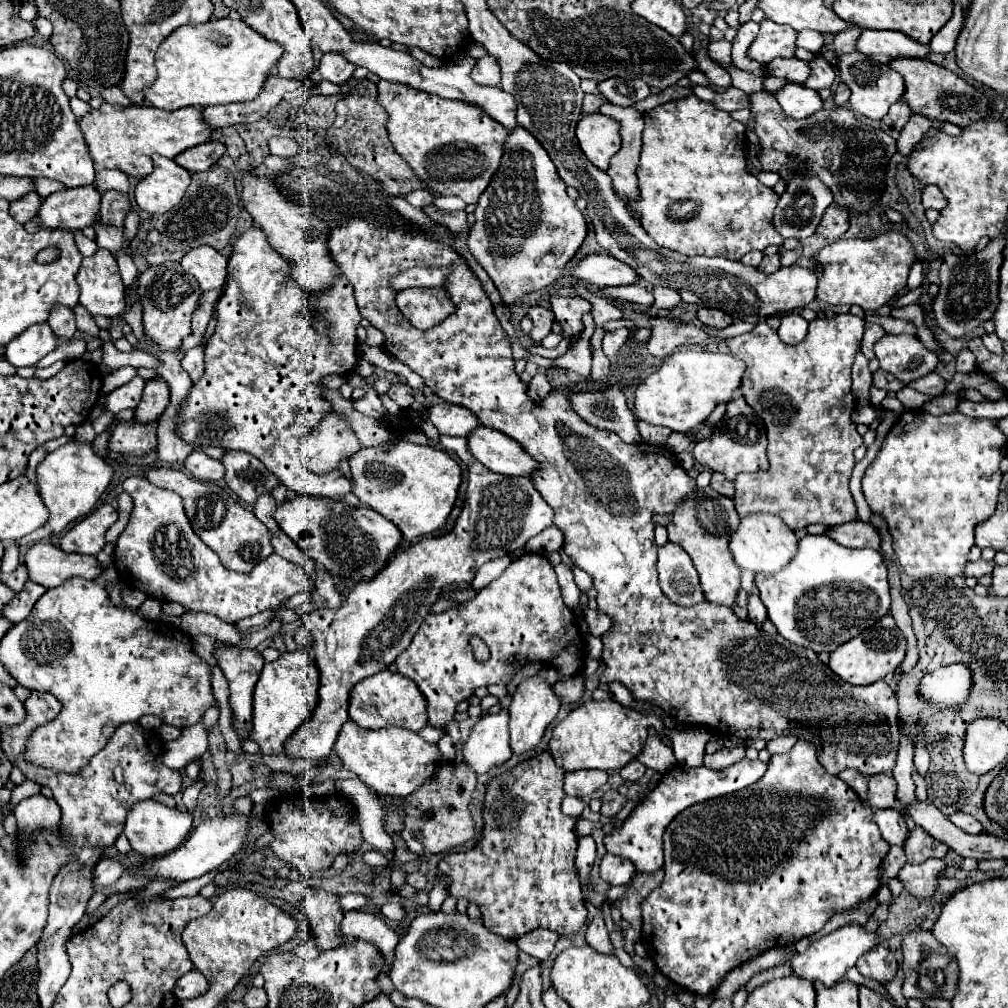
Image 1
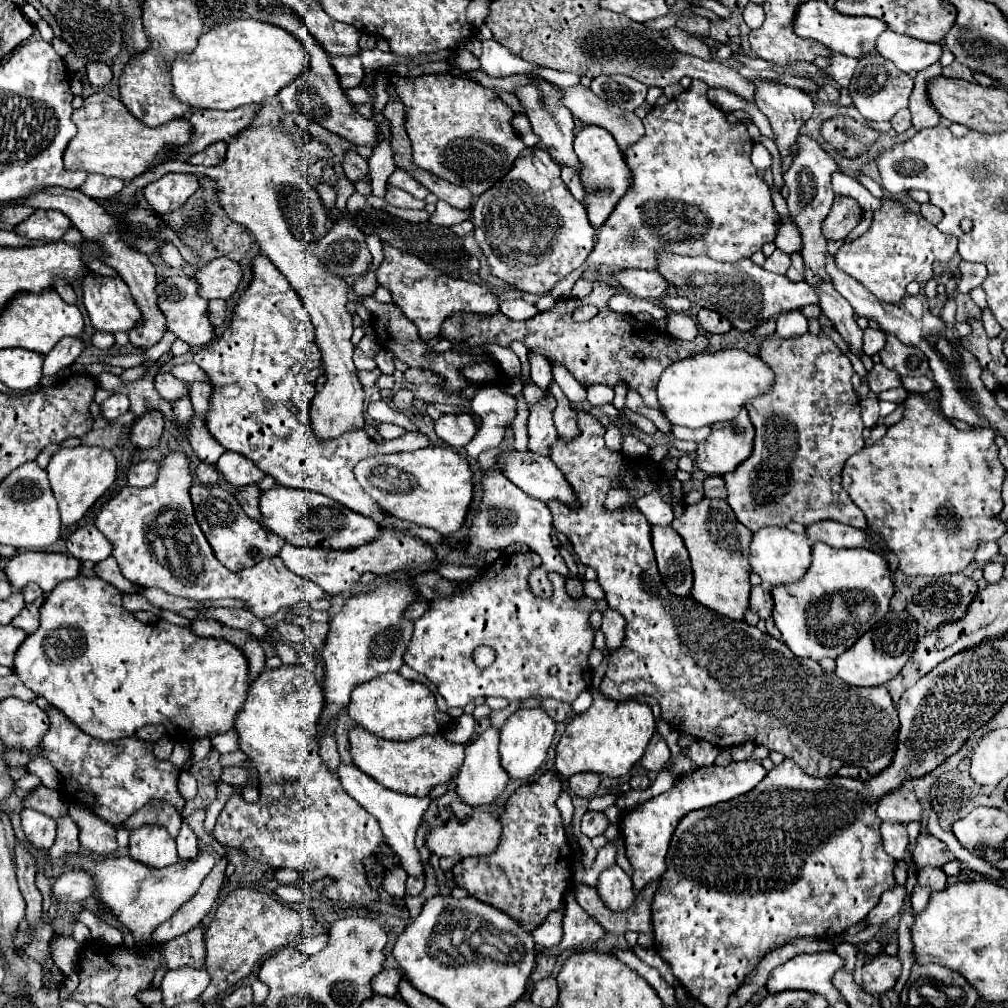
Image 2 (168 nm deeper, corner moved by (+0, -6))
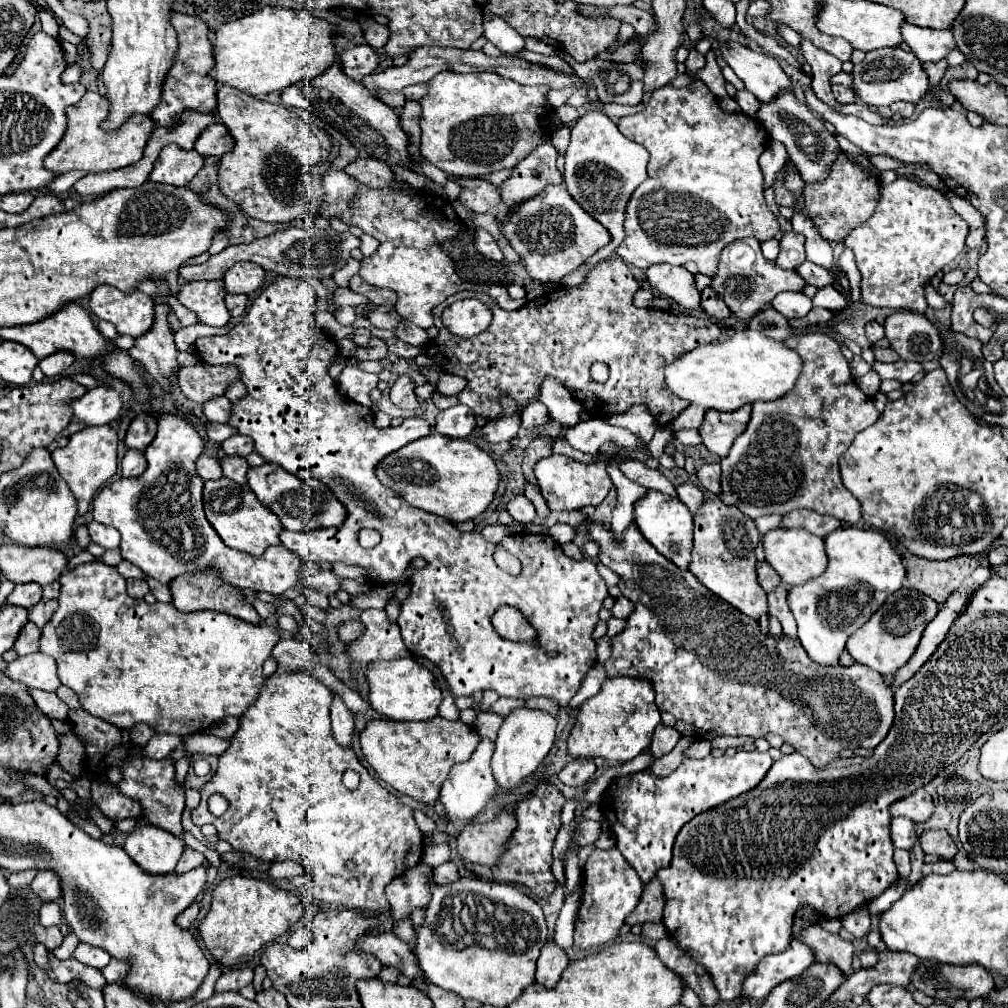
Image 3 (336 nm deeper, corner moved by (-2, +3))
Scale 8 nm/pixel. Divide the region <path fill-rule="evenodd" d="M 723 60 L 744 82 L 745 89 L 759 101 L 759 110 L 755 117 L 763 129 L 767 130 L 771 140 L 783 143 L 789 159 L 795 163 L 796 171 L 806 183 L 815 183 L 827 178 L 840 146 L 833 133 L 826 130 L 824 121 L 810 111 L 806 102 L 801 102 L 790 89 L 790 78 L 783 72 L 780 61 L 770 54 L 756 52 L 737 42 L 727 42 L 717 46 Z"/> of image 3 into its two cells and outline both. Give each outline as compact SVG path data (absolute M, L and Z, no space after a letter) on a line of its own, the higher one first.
M737 42L724 43L717 50L758 101L774 101L778 94L790 89L790 78L783 72L780 61L770 54L756 52Z
M791 89L782 91L774 101L759 101L755 117L763 124L771 140L777 140L787 147L788 158L795 163L796 171L806 183L827 178L837 154L840 154L840 146L833 133L826 130L824 121L814 111L810 111L806 102L798 100Z

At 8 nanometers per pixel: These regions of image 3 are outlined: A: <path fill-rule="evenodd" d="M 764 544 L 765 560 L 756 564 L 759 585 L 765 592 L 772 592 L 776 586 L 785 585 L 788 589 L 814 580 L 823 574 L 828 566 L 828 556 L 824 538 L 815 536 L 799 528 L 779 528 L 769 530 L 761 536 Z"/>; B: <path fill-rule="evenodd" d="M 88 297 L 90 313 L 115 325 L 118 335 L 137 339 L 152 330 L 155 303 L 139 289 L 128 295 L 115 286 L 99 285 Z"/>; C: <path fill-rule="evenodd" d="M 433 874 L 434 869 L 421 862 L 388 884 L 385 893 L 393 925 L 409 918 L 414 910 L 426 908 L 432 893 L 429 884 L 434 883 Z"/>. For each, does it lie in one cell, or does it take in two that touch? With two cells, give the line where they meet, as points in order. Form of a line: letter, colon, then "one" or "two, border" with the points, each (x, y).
A: two, border (765, 559), (780, 577), (782, 584)
B: one
C: one

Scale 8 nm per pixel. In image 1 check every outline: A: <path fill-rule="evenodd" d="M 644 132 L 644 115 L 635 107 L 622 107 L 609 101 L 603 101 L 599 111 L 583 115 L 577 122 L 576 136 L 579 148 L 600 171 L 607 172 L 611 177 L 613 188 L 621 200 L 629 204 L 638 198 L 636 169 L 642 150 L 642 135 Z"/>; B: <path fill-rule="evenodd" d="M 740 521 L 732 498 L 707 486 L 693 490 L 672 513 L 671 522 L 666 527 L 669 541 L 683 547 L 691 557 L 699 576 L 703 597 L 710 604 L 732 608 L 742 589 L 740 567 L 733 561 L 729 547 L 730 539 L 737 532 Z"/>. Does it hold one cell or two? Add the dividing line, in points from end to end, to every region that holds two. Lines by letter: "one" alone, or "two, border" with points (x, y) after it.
A: two, border (598, 112), (615, 121), (621, 142), (606, 171)
B: one

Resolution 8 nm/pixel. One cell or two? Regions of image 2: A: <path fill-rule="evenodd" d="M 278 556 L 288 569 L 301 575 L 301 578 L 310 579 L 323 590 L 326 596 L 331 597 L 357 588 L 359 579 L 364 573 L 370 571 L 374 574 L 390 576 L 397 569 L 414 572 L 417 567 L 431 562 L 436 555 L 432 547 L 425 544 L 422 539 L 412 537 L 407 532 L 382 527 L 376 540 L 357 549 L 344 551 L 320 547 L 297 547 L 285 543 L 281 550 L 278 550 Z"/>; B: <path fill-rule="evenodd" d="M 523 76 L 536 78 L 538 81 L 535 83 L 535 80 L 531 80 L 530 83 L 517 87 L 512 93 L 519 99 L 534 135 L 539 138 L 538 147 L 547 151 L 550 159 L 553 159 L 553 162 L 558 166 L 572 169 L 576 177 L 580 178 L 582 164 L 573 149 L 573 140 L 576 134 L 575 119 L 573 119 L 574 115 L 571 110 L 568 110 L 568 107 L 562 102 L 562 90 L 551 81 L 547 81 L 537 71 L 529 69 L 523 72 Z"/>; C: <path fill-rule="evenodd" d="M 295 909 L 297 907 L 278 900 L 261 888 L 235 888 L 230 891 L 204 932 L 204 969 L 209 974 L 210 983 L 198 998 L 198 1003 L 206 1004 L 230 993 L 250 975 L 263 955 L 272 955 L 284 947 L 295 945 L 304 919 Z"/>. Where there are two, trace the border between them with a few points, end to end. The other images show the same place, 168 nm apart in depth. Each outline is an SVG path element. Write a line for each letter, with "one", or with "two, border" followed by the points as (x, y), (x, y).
A: one
B: one
C: one

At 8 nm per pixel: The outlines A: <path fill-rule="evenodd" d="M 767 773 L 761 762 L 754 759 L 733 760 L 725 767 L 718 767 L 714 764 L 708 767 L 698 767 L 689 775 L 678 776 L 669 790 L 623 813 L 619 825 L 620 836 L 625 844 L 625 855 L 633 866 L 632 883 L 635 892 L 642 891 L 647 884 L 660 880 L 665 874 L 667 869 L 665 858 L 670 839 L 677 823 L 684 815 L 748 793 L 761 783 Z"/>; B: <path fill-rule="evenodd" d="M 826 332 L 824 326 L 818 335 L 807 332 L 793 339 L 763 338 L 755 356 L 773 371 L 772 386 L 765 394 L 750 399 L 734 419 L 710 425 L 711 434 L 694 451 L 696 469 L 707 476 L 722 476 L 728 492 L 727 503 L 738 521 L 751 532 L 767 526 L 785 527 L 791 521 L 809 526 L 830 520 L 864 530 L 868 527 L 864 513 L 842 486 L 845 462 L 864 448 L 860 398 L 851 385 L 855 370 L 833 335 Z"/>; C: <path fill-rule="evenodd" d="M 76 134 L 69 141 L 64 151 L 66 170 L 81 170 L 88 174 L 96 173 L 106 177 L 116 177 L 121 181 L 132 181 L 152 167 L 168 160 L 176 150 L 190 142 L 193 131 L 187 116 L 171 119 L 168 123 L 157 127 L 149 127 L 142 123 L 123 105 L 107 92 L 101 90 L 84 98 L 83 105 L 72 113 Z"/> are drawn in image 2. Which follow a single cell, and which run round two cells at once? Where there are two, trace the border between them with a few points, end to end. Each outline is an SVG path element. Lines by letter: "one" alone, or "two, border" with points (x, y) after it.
A: one
B: two, border (745, 406), (755, 431), (752, 450), (743, 462), (722, 476)
C: one

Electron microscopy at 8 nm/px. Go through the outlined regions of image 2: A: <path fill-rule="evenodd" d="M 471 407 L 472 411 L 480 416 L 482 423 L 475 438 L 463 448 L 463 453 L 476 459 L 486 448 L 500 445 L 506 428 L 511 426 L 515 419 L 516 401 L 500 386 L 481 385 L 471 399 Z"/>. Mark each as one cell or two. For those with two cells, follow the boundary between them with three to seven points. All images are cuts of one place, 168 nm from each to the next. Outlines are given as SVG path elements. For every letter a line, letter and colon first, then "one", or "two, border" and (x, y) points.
A: one

